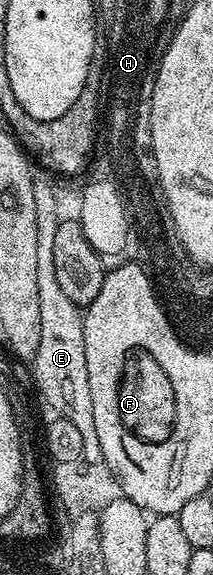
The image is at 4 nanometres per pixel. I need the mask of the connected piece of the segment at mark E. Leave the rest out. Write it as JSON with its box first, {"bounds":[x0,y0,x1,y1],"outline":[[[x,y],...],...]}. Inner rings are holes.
{"bounds":[33,177,104,466],"outline":[[[50,177],[34,179],[35,183],[35,207],[37,208],[37,296],[41,296],[41,344],[37,348],[37,356],[33,359],[33,366],[35,366],[35,386],[39,389],[39,394],[52,406],[54,413],[60,418],[69,420],[76,428],[78,428],[81,435],[81,444],[83,445],[82,459],[90,466],[97,466],[104,463],[103,453],[101,452],[101,440],[97,440],[97,427],[93,425],[93,396],[89,396],[89,368],[85,368],[85,332],[83,331],[83,314],[80,307],[73,304],[73,300],[69,300],[69,296],[65,296],[65,292],[61,292],[61,284],[57,284],[57,272],[53,272],[53,232],[57,232],[60,224],[60,219],[55,218],[55,211],[57,206],[54,202],[54,194],[57,191],[56,187],[51,186],[52,179]]]}

